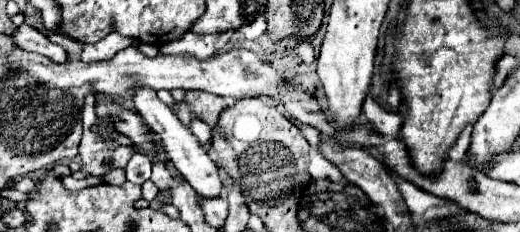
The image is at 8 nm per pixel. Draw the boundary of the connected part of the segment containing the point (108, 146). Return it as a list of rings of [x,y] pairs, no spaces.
[[[89,93],[85,98],[85,103],[81,111],[83,121],[83,134],[79,153],[85,165],[85,171],[81,173],[83,177],[87,175],[105,175],[109,169],[115,167],[125,167],[129,161],[131,149],[107,139],[101,139],[91,131],[92,125],[97,121],[95,113],[96,93]]]

